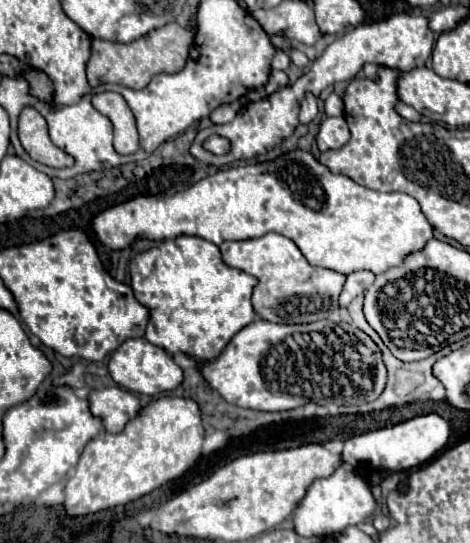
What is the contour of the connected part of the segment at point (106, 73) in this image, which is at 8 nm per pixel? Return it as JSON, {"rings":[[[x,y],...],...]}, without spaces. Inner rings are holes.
{"rings":[[[175,21],[161,29],[147,33],[145,37],[131,43],[113,43],[105,39],[93,39],[91,59],[87,63],[87,79],[91,87],[103,83],[119,83],[129,89],[143,89],[153,75],[159,73],[179,73],[189,57],[189,47],[193,43],[193,33],[179,27]]]}

